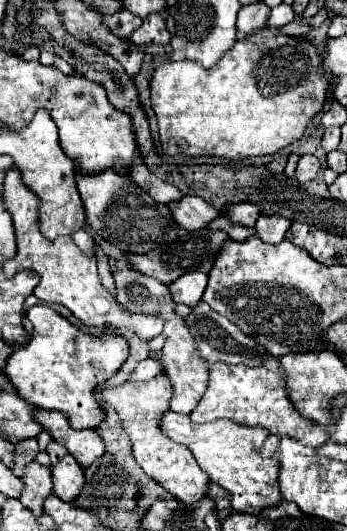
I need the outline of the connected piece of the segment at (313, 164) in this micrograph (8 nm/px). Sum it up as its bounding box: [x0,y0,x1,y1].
[296,155,320,183]

